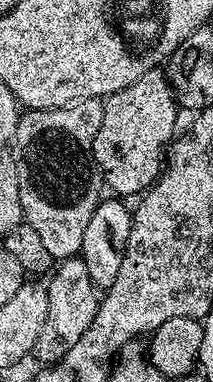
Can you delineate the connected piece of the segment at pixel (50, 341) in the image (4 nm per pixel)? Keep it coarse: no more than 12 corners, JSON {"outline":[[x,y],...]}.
{"outline":[[86,261],[55,264],[35,357],[55,365],[90,329],[101,292]]}

